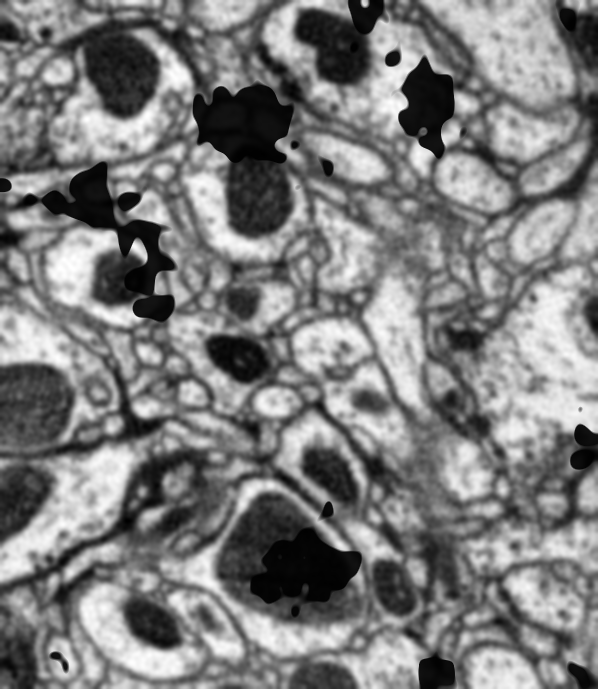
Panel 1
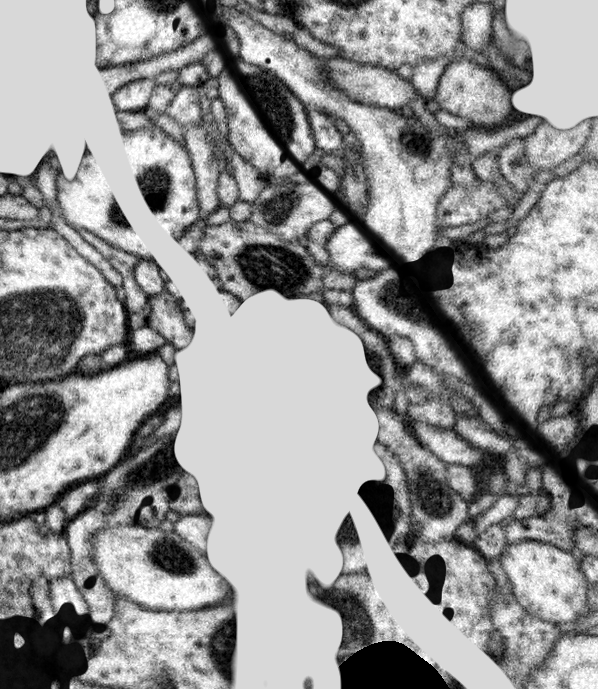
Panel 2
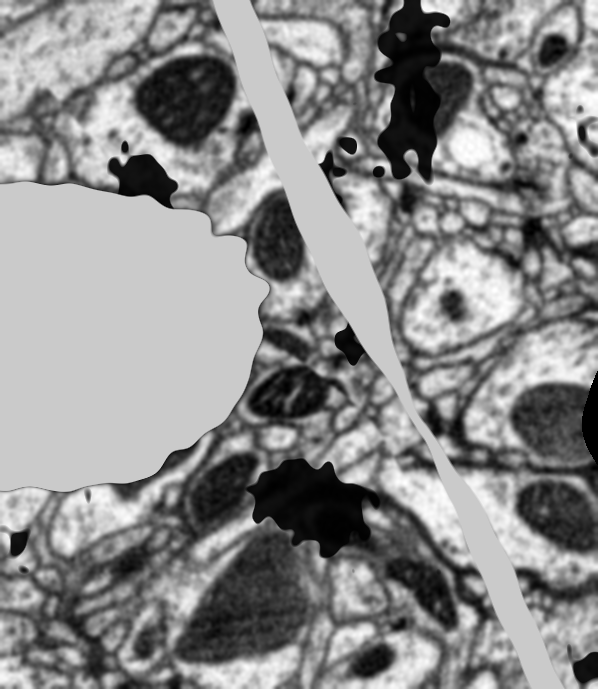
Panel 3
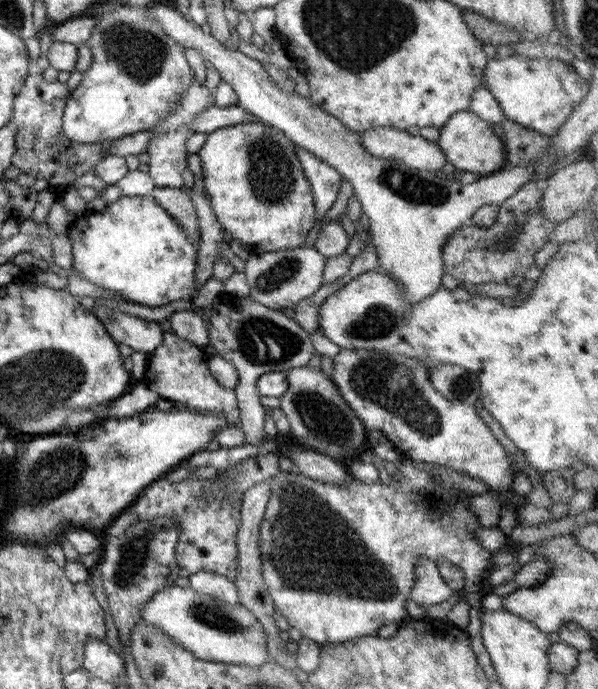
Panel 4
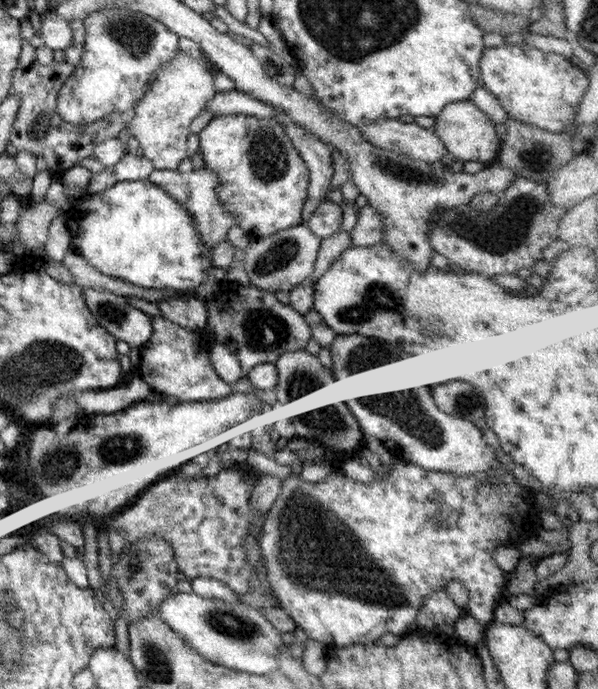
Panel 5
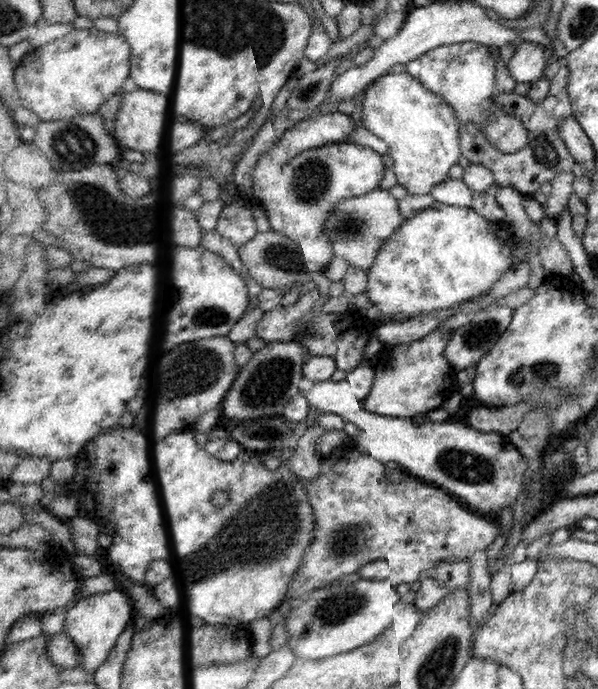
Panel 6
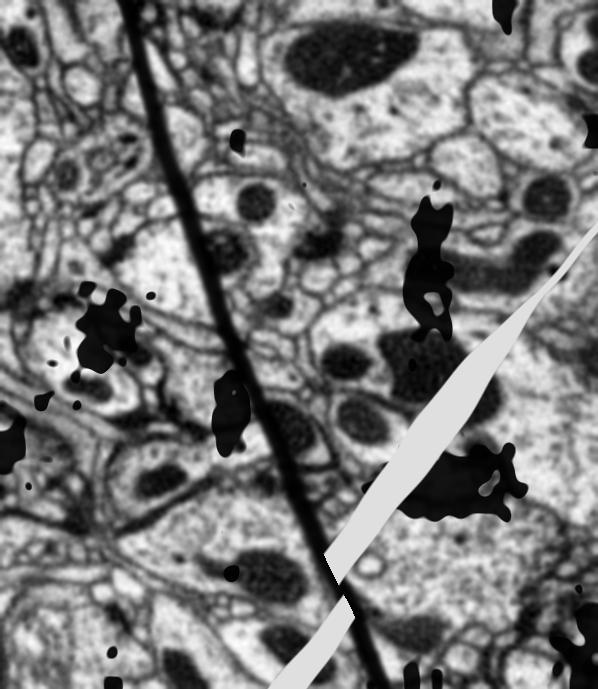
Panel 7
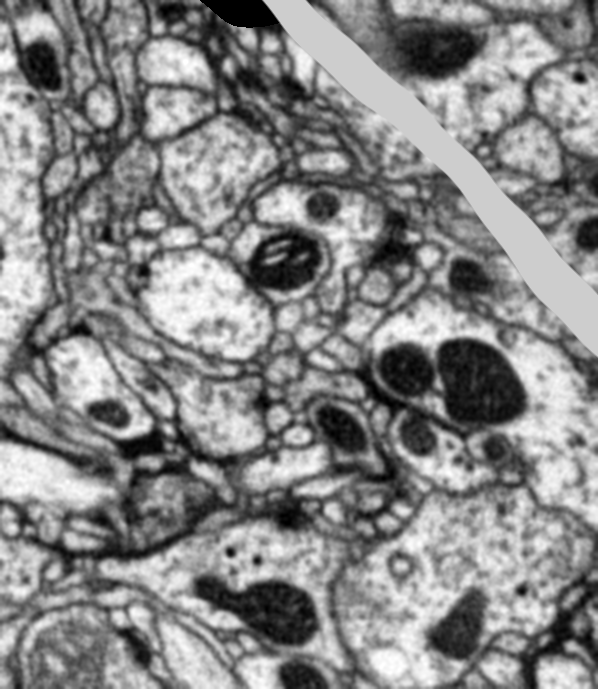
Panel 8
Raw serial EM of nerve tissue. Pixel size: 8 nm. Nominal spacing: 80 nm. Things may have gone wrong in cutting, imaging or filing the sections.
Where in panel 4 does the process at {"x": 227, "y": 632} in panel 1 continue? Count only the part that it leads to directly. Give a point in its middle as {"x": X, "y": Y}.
{"x": 212, "y": 585}

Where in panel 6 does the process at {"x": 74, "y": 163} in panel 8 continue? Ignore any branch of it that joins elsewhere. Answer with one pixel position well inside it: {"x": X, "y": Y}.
{"x": 576, "y": 143}

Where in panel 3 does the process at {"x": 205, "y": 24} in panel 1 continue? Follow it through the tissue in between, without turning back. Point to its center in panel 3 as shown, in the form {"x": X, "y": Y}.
{"x": 315, "y": 42}

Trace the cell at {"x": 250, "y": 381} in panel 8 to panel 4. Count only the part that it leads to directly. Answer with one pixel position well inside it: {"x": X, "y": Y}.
{"x": 179, "y": 371}

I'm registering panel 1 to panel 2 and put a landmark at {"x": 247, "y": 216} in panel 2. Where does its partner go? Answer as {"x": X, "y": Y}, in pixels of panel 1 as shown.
{"x": 219, "y": 305}

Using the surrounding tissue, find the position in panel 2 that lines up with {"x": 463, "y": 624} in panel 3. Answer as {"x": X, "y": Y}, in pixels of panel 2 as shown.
{"x": 86, "y": 534}

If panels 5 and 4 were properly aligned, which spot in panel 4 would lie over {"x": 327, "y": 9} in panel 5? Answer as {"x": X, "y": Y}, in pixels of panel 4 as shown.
{"x": 331, "y": 20}

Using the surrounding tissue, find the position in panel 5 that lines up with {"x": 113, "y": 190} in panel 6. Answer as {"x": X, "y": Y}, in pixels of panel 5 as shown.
{"x": 503, "y": 199}

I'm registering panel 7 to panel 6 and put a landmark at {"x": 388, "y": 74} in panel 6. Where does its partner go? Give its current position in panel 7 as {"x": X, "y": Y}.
{"x": 179, "y": 108}

